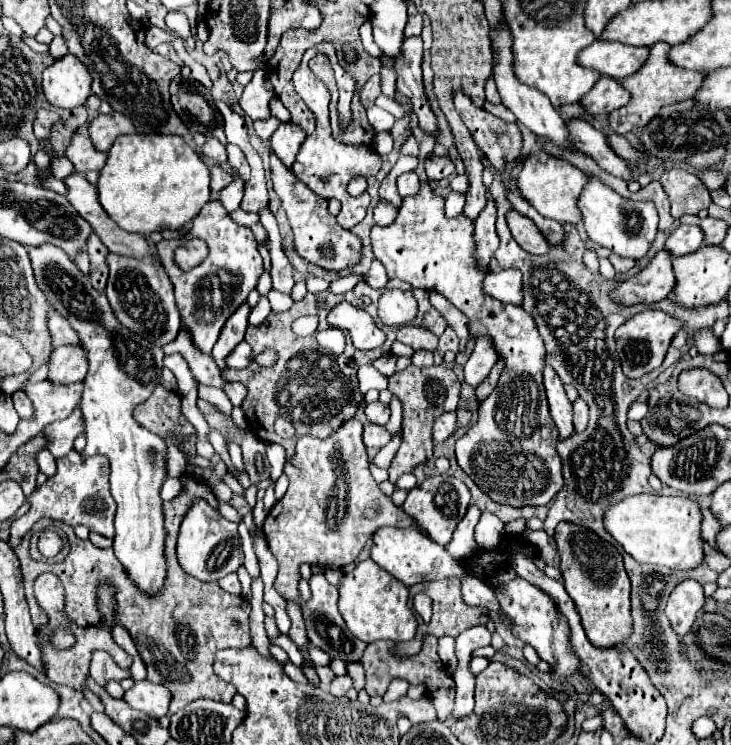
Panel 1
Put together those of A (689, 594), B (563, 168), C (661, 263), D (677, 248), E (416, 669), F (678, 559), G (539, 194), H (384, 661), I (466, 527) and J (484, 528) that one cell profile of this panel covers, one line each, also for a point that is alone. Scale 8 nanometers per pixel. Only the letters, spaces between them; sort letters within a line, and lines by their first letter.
A
B G
C
D
E H
F
I
J

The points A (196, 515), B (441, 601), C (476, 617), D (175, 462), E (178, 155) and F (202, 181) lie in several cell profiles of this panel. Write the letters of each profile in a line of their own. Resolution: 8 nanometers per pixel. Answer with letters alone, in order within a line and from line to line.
A
B C
D
E F

